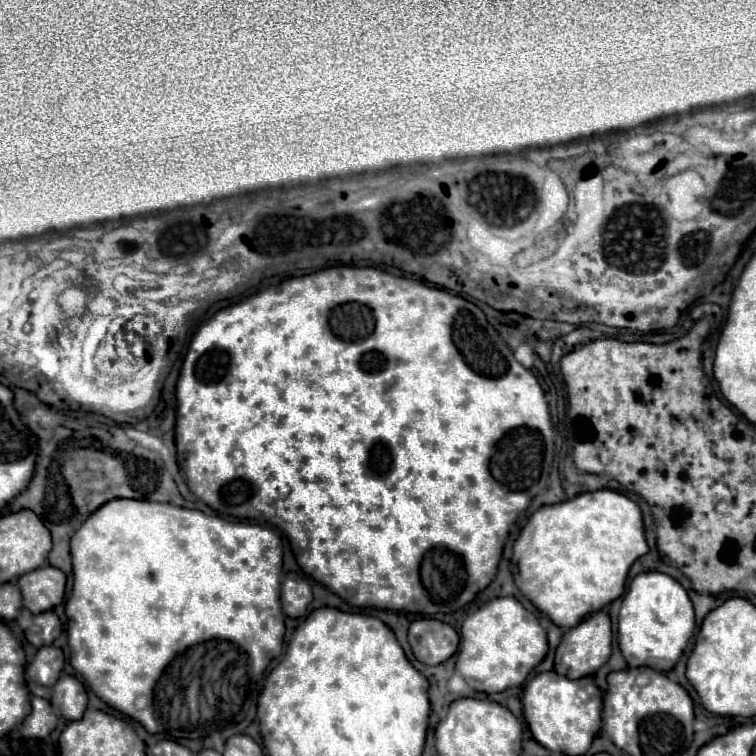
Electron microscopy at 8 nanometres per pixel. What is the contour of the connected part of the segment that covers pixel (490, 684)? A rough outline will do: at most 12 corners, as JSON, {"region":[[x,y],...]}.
{"region":[[514,597],[462,623],[456,661],[482,693],[520,685],[546,631]]}

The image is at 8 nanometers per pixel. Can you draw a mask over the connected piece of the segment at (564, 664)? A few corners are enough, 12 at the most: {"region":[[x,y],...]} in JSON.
{"region":[[598,611],[564,633],[554,669],[594,675],[612,651],[610,617]]}

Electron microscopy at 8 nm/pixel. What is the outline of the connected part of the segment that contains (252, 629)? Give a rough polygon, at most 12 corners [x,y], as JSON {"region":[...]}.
{"region":[[112,499],[72,537],[70,663],[164,733],[190,645],[280,655],[276,531]]}

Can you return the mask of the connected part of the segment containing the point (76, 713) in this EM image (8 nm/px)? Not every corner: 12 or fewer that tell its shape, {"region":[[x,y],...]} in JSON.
{"region":[[62,675],[52,705],[66,719],[80,719],[88,697],[74,675]]}

